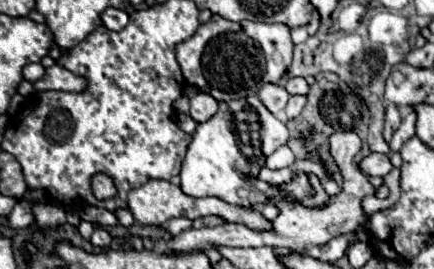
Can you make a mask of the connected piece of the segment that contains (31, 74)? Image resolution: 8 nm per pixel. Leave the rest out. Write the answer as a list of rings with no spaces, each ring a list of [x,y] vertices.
[[[31,63],[31,65],[27,65],[27,67],[23,69],[23,77],[25,77],[27,81],[31,81],[31,83],[39,81],[43,75],[45,75],[45,67],[43,67],[41,63]]]

